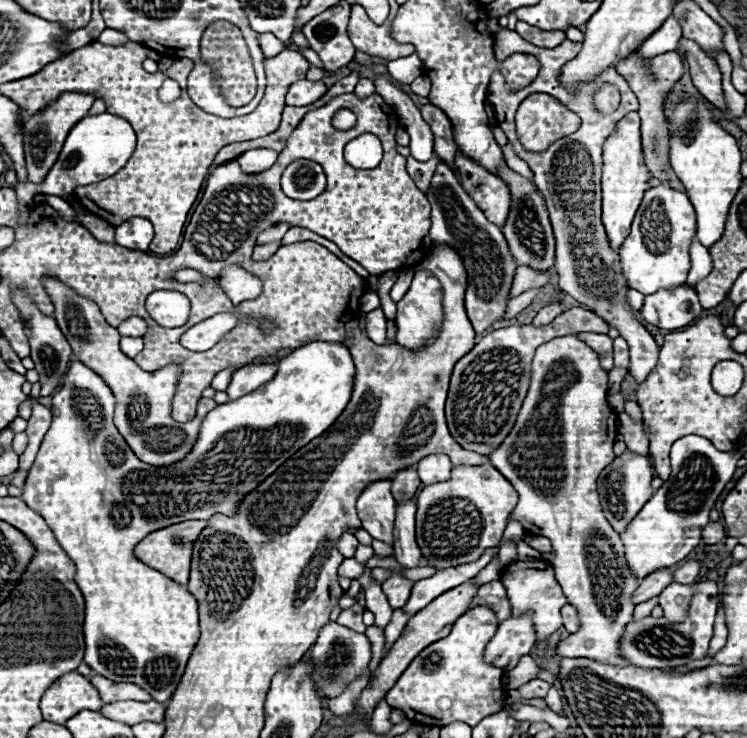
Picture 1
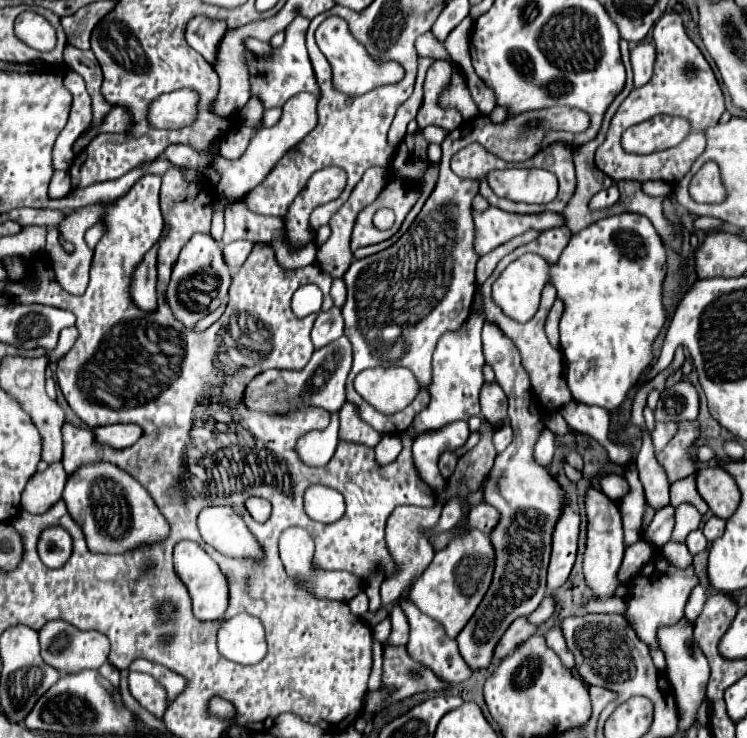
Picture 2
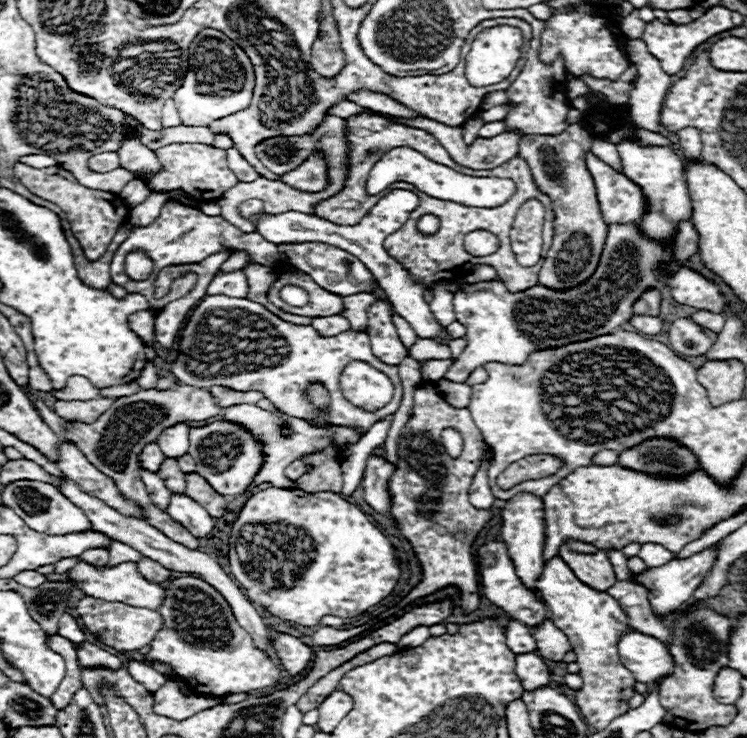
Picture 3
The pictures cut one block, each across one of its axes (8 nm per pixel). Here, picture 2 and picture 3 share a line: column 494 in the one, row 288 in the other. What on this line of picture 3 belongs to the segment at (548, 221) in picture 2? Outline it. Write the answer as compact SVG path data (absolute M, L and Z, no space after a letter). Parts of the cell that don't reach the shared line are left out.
M218 270L206 290L208 296L222 294L222 296L230 296L230 298L246 298L246 292L248 292L248 282L246 282L246 276L242 270L234 270L234 272Z

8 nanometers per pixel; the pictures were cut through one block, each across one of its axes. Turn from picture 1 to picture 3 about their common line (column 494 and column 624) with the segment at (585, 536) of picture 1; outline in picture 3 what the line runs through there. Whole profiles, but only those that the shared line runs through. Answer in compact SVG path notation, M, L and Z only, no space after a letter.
M650 438L618 454L618 464L656 476L684 476L700 468L700 460L686 446L668 438Z

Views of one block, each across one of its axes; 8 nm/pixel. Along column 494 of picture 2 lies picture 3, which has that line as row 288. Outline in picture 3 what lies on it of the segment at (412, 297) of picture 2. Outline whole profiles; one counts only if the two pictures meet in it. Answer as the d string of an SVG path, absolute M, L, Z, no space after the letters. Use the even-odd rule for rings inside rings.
M168 200L162 206L160 216L150 226L142 226L142 228L134 226L130 236L118 246L118 250L114 252L114 258L110 262L110 276L112 276L112 282L122 286L126 292L142 292L142 296L146 296L146 300L150 300L150 308L160 310L168 302L164 298L160 298L160 300L154 298L154 282L156 282L158 272L170 264L194 264L218 250L230 250L230 252L246 250L250 254L250 262L270 266L270 268L274 264L278 264L278 260L280 260L280 252L278 252L276 244L260 240L256 236L256 232L242 234L232 224L226 224L226 220L222 220L220 216L206 216L194 206L180 204L176 200ZM130 248L142 248L144 252L150 252L150 258L154 260L154 272L150 274L148 280L134 282L124 274L124 256L126 256L126 252L130 252Z

